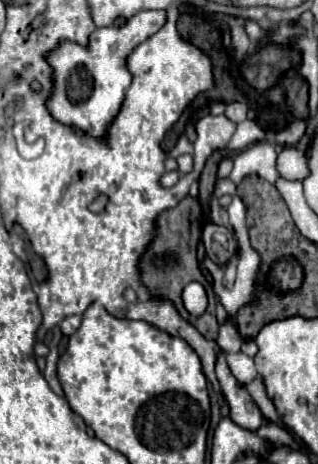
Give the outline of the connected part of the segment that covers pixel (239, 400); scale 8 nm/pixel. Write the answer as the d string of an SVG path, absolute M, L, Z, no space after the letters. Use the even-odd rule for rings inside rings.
M221 351L217 353L215 371L217 371L217 379L221 383L221 391L231 409L229 419L247 431L257 431L265 423L265 419L263 419L257 403L253 401L253 397L247 393L247 389L243 389L239 385L239 381L233 377L233 373L229 371L225 355Z

